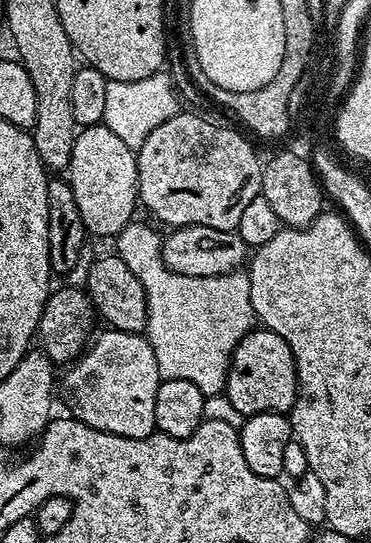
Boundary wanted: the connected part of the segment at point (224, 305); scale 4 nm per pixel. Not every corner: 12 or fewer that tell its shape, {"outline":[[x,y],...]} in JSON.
{"outline":[[130,222],[115,254],[146,291],[162,380],[225,391],[255,328],[248,271],[161,263],[162,233]]}

